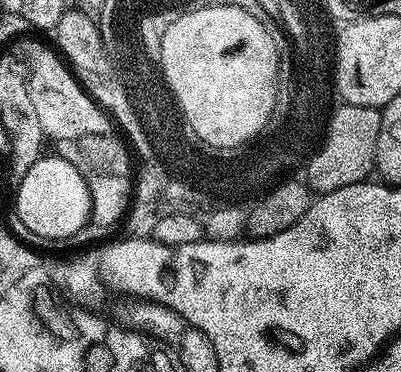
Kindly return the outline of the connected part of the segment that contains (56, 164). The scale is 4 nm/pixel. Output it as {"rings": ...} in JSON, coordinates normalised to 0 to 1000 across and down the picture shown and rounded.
{"rings":[[[137,411],[125,422],[102,422],[72,446],[72,460],[50,484],[40,513],[40,578],[50,599],[70,610],[80,632],[100,642],[140,642],[152,632],[170,642],[187,626],[190,610],[219,610],[229,554],[214,487],[175,444]]]}

